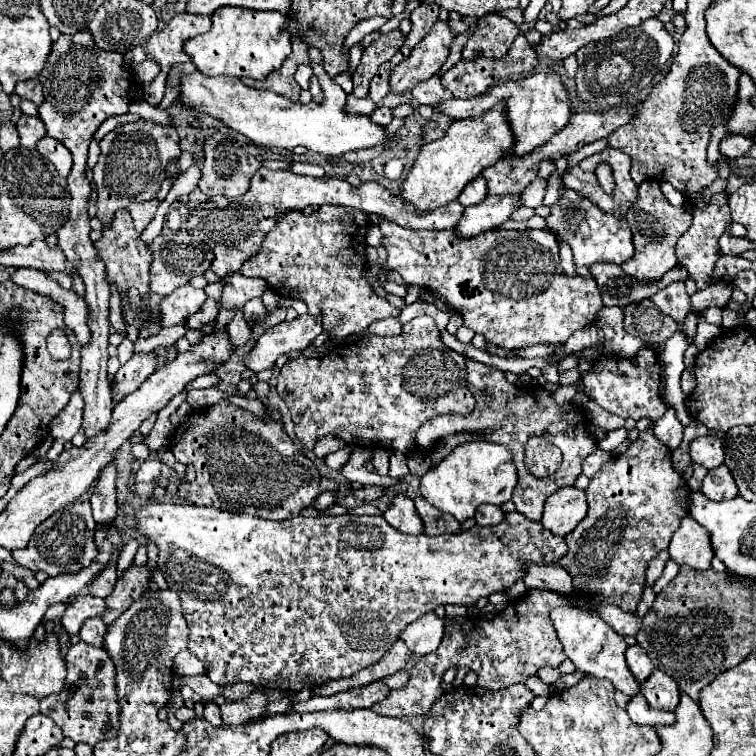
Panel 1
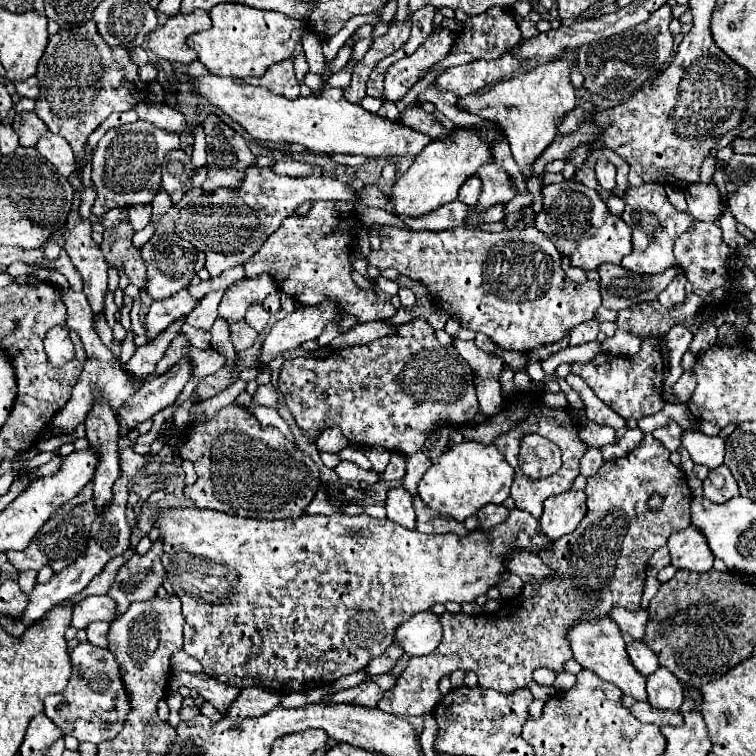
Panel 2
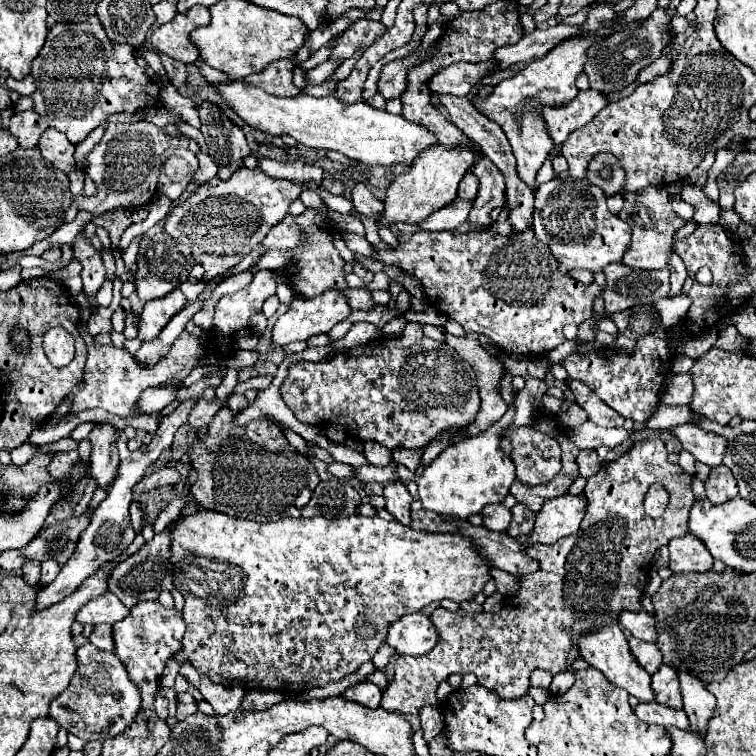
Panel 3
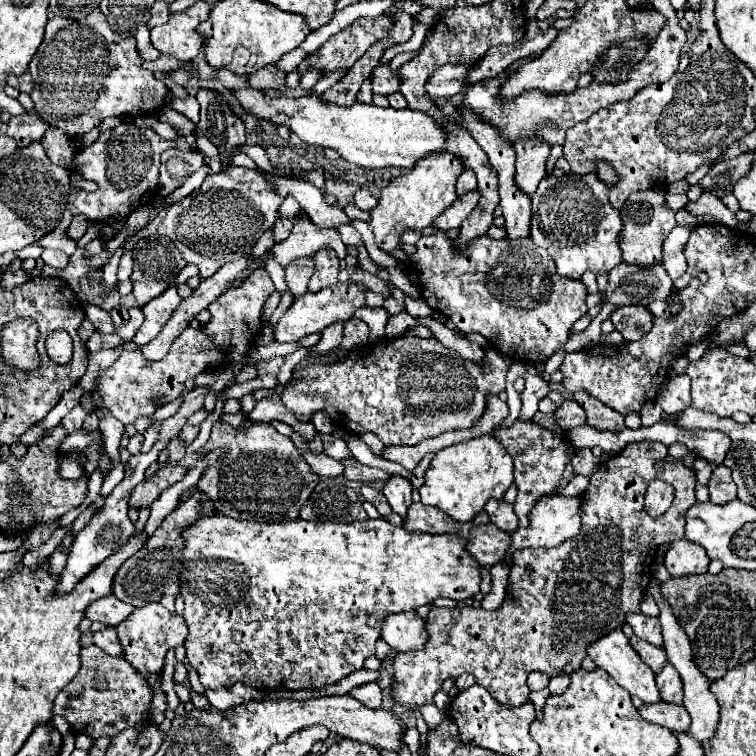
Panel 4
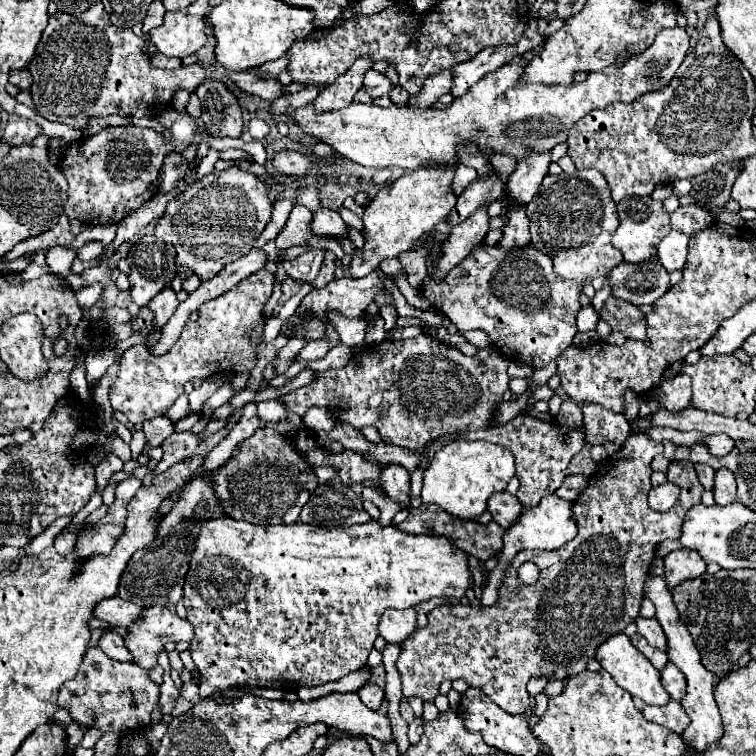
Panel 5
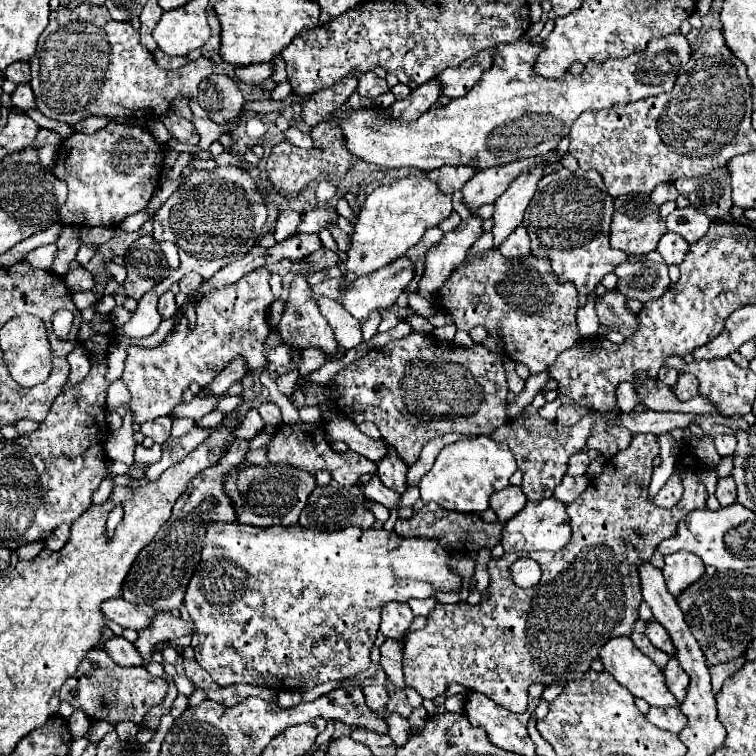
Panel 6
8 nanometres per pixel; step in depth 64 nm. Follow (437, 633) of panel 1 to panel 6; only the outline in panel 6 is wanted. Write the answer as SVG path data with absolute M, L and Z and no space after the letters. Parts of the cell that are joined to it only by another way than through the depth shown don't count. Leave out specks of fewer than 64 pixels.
M388 602L382 608L382 622L380 622L380 632L386 638L394 638L394 640L402 640L406 630L410 628L414 620L414 614L410 610L408 604L400 604L400 602Z

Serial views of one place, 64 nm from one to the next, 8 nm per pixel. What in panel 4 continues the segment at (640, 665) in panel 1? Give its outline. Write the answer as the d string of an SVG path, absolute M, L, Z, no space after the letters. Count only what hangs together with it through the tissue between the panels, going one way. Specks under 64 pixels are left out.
M636 636L630 638L630 644L632 648L636 650L636 654L642 658L642 662L652 670L652 672L660 672L662 666L666 664L666 654L664 654L664 648L656 648Z

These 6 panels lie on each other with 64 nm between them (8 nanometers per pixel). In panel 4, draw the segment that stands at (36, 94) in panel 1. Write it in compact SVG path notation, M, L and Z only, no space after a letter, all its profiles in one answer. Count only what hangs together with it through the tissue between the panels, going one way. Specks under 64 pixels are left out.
M26 72L26 74L22 74L22 76L8 76L8 86L14 86L16 90L20 90L20 92L32 92L32 76Z

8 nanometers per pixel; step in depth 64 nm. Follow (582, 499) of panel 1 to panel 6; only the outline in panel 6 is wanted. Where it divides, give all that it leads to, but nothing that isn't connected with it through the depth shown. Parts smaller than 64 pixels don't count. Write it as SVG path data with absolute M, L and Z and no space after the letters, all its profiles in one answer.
M554 496L544 498L542 502L528 502L524 506L524 510L520 510L514 518L510 518L504 524L502 530L502 546L506 552L532 552L532 550L560 550L568 544L572 536L572 528L568 522L568 514L566 514L566 504L556 500Z

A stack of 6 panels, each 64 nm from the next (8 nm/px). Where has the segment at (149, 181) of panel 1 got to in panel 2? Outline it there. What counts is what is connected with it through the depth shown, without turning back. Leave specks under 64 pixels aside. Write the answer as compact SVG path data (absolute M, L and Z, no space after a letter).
M138 120L114 130L108 130L104 138L94 148L92 156L92 182L96 184L96 202L92 214L102 218L112 208L130 208L136 202L152 202L160 190L160 170L164 156L170 150L180 148L180 138L176 132L160 130L150 122Z

